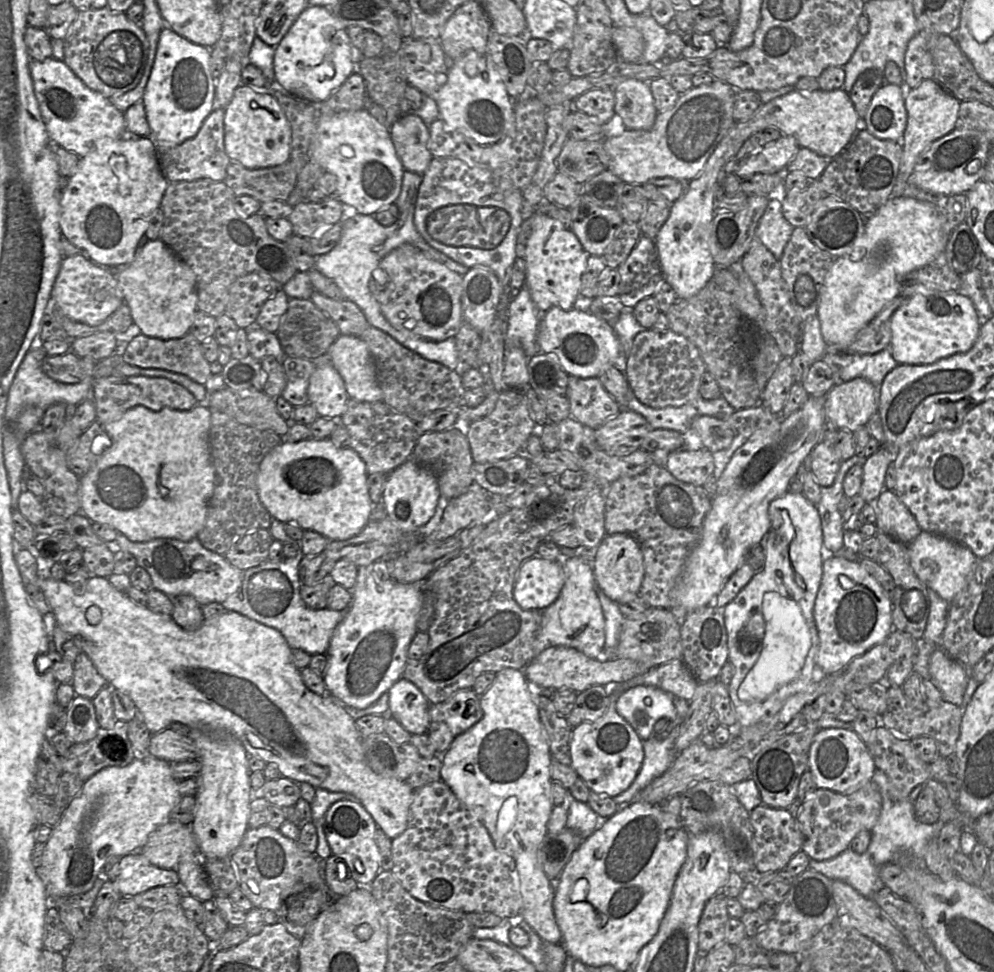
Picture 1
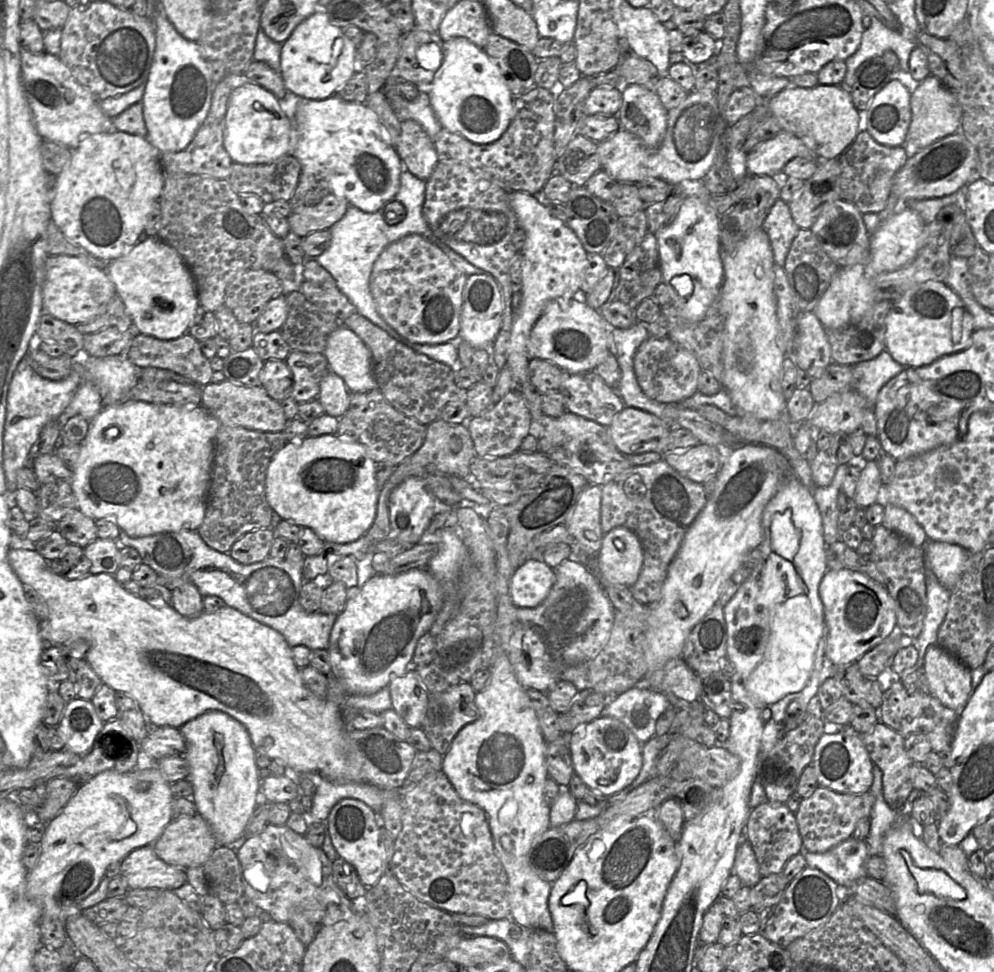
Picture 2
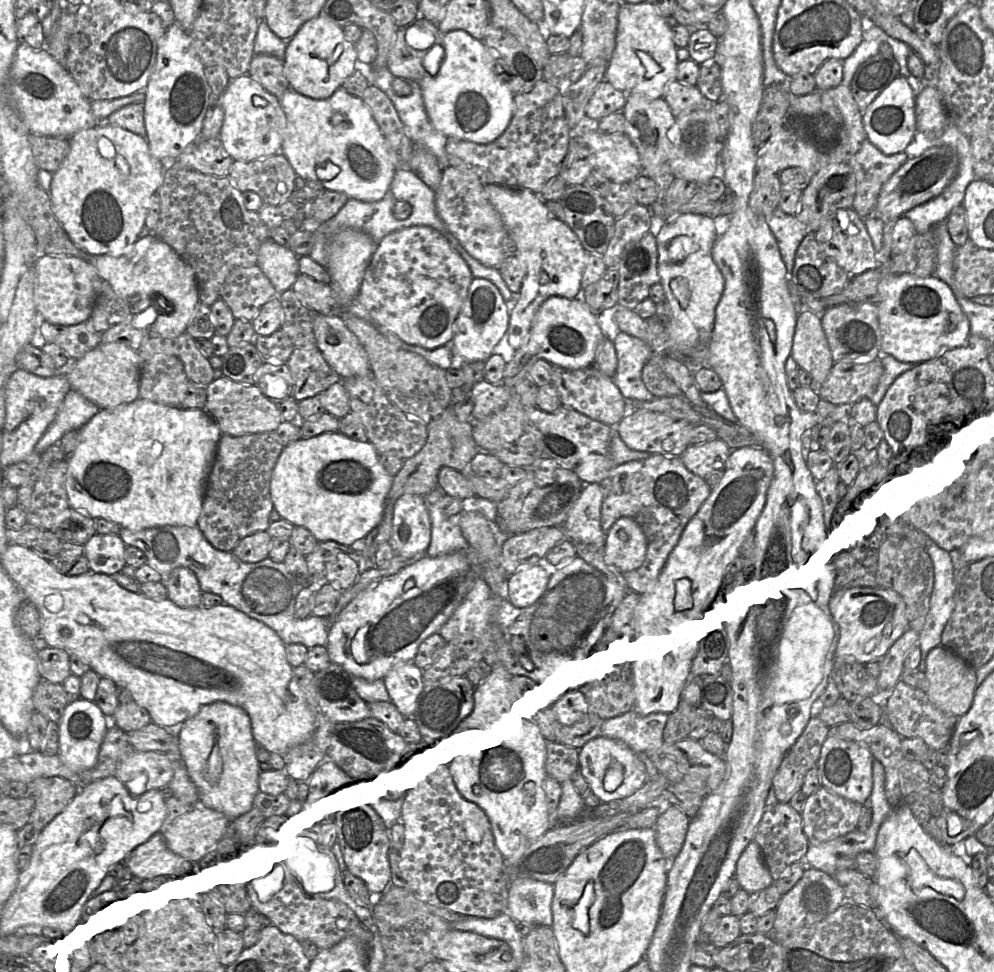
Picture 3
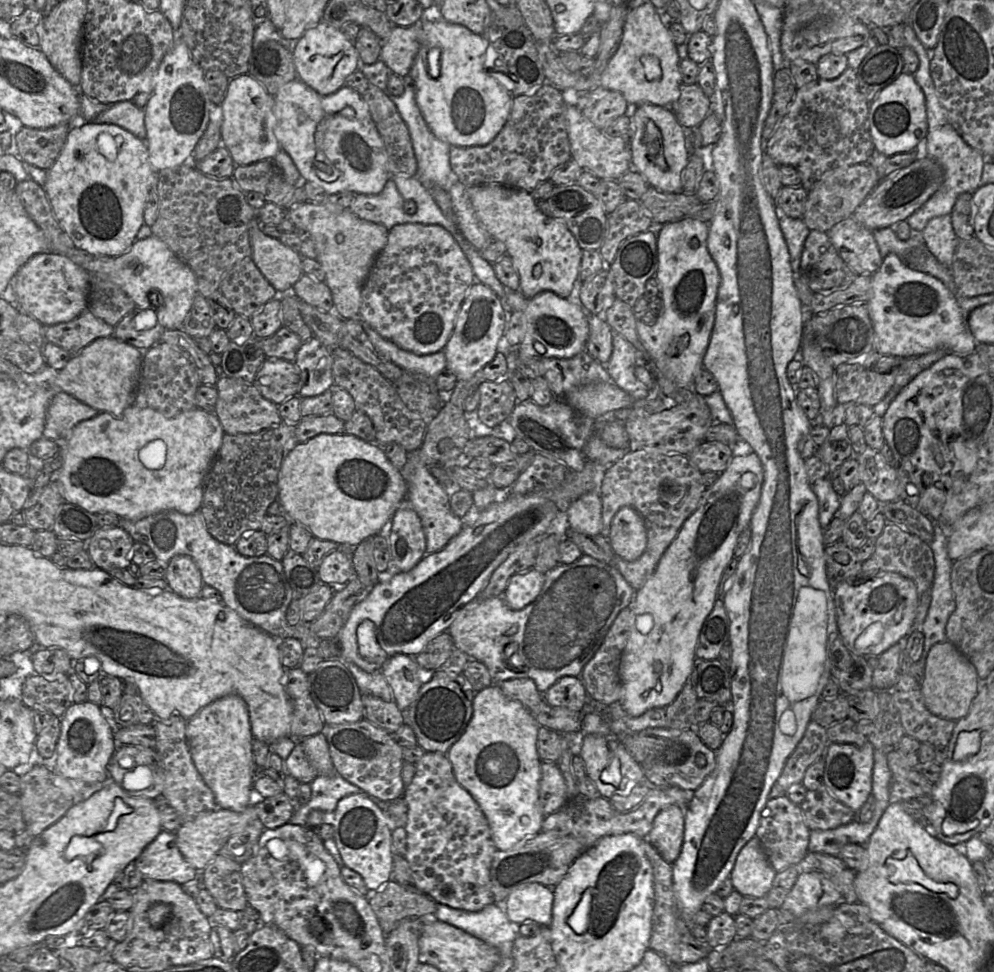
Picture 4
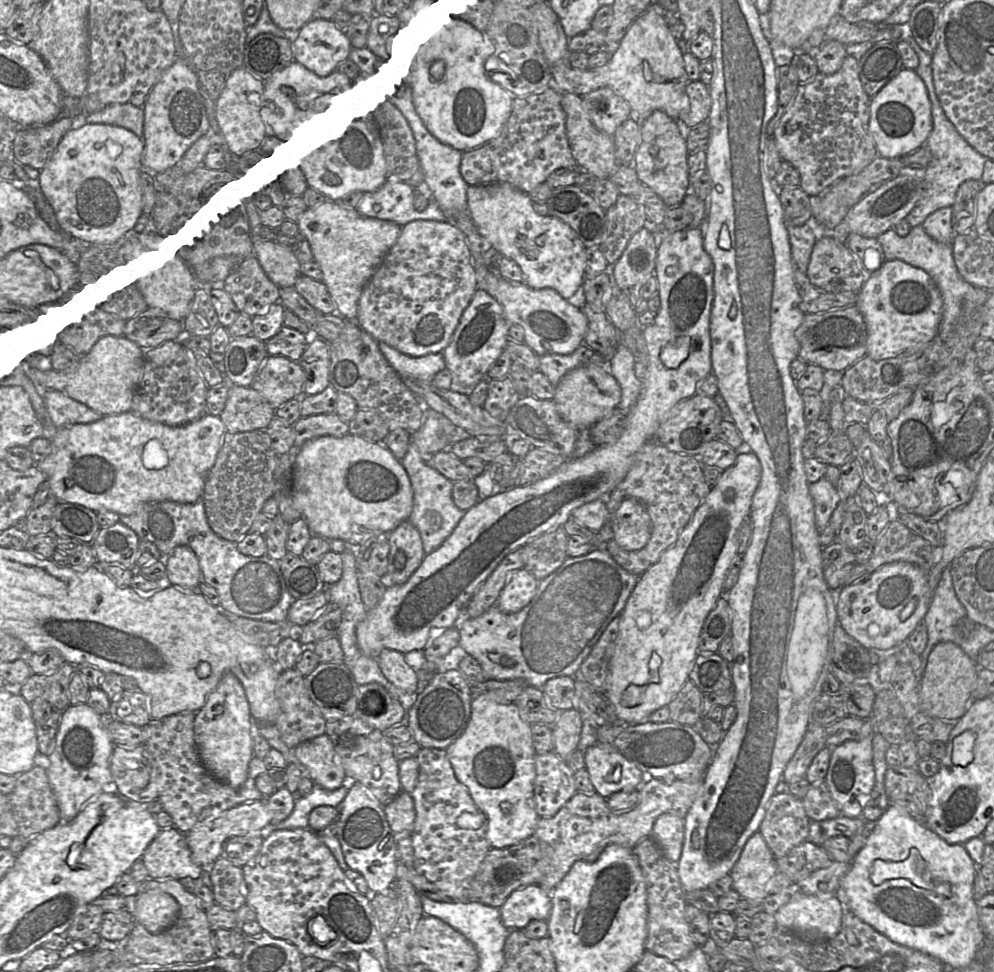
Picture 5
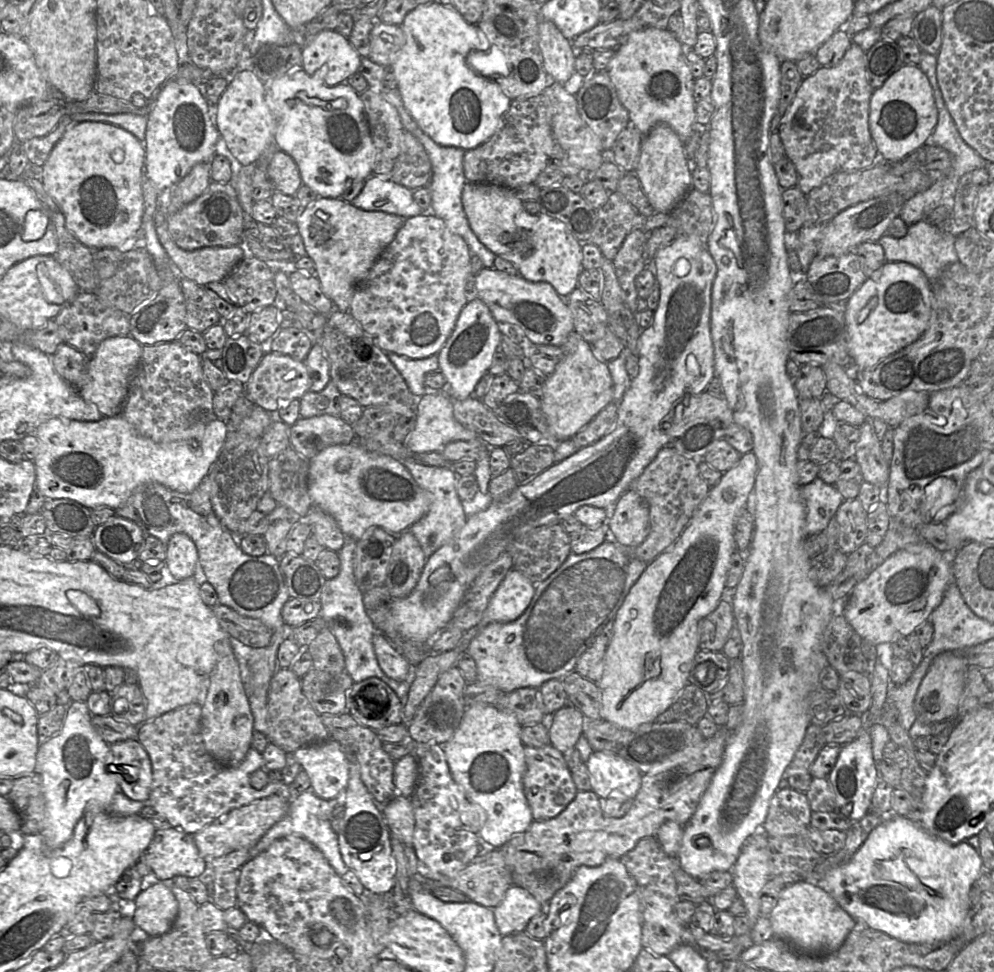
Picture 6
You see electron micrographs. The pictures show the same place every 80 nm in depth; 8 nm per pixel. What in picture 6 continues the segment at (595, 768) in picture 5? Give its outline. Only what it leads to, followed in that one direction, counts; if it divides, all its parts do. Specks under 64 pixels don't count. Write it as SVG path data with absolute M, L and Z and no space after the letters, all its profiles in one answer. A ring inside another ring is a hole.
M593 751L585 763L590 773L592 791L605 800L610 796L622 796L633 800L638 793L642 774L622 757L601 751Z

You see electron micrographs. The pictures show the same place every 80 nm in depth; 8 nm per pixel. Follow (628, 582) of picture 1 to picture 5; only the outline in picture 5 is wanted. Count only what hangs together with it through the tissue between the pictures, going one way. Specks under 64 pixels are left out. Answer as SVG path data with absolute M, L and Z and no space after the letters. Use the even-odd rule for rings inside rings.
M624 499L610 516L613 538L626 551L637 551L646 546L651 536L651 520L645 505L635 499Z

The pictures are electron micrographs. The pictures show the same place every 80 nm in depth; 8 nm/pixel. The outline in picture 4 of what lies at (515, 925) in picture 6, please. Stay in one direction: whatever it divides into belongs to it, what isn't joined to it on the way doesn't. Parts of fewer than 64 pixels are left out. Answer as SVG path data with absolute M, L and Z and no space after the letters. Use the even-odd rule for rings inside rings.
M528 883L512 891L503 909L508 919L520 925L535 922L541 927L549 927L552 921L553 889L539 883Z

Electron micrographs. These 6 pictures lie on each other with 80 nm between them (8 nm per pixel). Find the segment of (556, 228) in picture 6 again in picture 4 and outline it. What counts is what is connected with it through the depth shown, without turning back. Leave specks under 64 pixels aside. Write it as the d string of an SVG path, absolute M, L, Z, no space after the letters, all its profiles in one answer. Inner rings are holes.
M496 184L467 187L478 220L495 240L505 244L518 272L523 296L533 298L543 291L552 291L566 299L579 276L583 254L566 224L544 214L525 190Z

